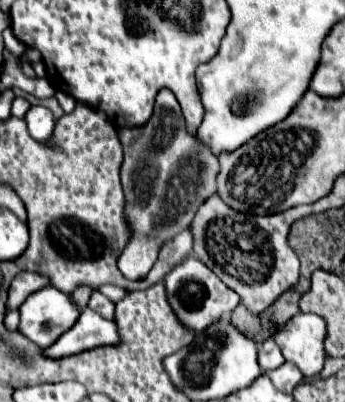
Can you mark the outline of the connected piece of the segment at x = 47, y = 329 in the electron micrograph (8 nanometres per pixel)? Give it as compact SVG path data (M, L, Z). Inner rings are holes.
M46 286L30 294L20 306L18 330L40 348L48 348L76 324L80 312L82 310L72 302L70 294L64 294L54 286Z

